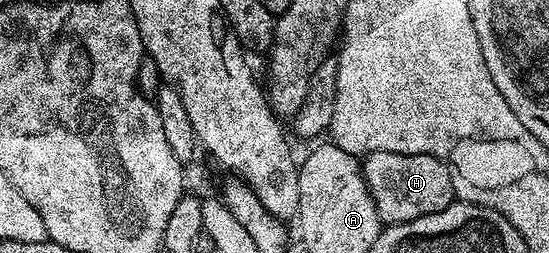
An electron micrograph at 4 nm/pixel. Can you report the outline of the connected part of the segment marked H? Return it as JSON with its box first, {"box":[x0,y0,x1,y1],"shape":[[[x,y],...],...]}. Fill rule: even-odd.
{"box":[361,152,456,223],"shape":[[[372,152],[361,159],[362,175],[383,223],[411,222],[448,208],[456,200],[451,167],[436,156]]]}

